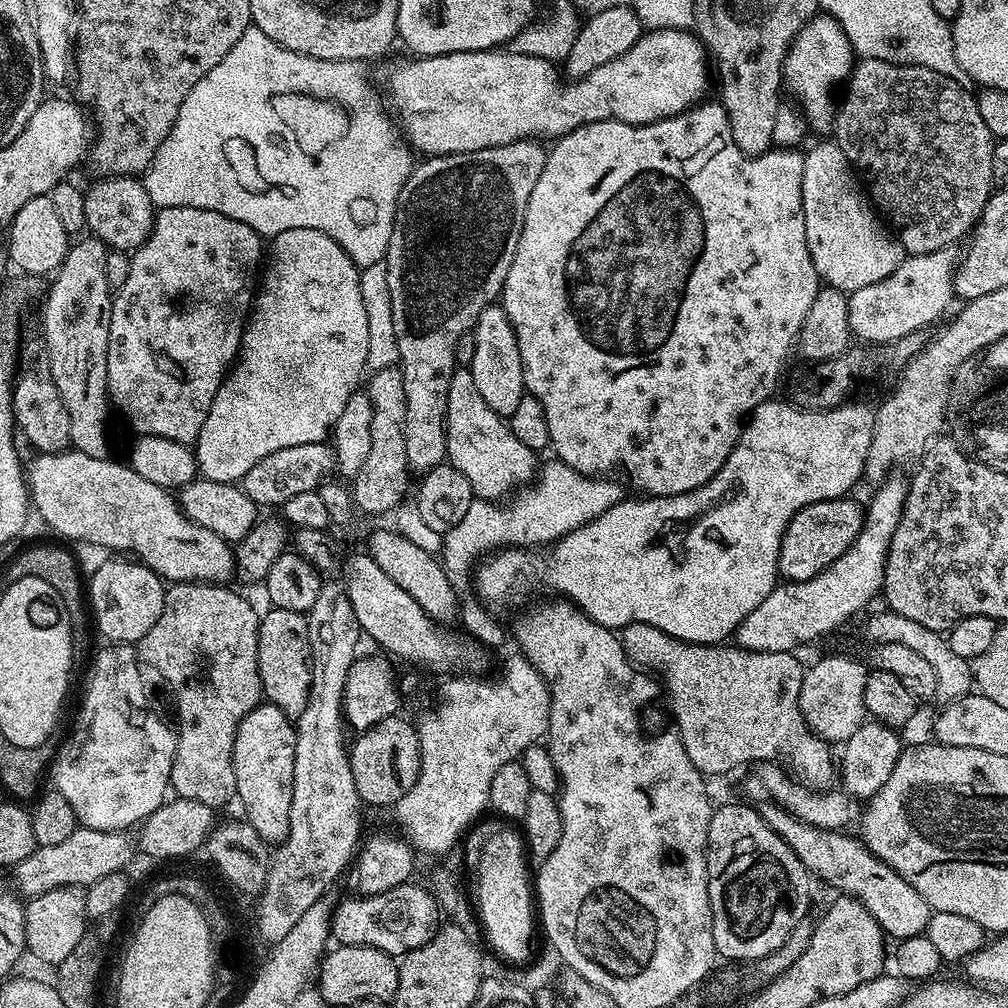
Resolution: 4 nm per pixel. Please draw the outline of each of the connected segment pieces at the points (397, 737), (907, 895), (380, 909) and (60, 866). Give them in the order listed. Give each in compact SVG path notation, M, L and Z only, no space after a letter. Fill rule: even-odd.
M397 714L390 718L382 718L382 722L378 722L365 732L359 733L353 744L351 741L348 752L350 771L354 776L355 789L358 790L360 799L365 805L395 805L396 801L402 798L402 794L406 794L406 790L410 790L410 786L414 786L414 782L418 778L420 773L420 743L418 742L416 725L411 719L409 721L403 720L402 717L403 715Z
M764 802L764 805L759 805L758 811L761 818L770 826L770 830L774 830L774 834L778 834L784 839L786 846L790 846L790 850L794 850L794 854L800 859L802 866L807 868L817 881L819 881L818 879L825 880L830 887L837 888L835 890L837 893L850 896L858 901L872 915L874 922L878 922L878 926L884 931L885 937L892 939L893 936L893 941L899 942L906 938L923 936L927 933L928 923L933 911L932 907L926 902L926 898L922 898L922 894L918 894L918 890L914 890L914 886L910 886L910 882L906 882L906 878L902 878L902 874L898 874L890 866L886 866L886 862L882 862L878 857L873 856L863 840L844 830L816 829L812 824L803 824L790 815L785 808L780 808L777 804L771 802ZM812 835L824 840L824 848L820 844L814 845L813 848L803 848L800 845L800 839L803 836ZM847 847L853 848L862 859L868 860L869 868L864 868L862 861L855 860L852 857L851 850ZM823 852L825 856L824 864L820 861L820 855Z
M409 882L394 890L386 890L382 894L357 895L356 900L344 900L341 904L339 901L332 913L331 939L337 945L357 944L377 948L383 952L389 952L393 958L400 958L406 952L413 952L418 946L430 942L442 924L440 905L437 904L435 895L427 887L425 888L419 888L416 882Z
M77 826L70 838L57 842L55 846L38 846L30 854L30 858L22 858L14 866L16 880L14 888L21 897L41 896L50 890L59 888L78 888L98 882L98 878L106 878L106 874L124 872L132 860L134 844L128 841L129 833L103 832Z

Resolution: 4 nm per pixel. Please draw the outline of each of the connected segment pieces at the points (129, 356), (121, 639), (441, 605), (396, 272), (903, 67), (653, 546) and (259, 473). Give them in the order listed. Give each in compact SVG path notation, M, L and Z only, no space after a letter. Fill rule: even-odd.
M194 206L162 208L155 213L152 233L142 242L140 248L131 253L126 282L120 288L115 289L110 314L110 334L106 354L108 399L112 401L115 411L119 415L120 412L124 415L124 420L133 428L133 433L170 438L174 442L182 442L189 446L195 445L196 435L202 430L202 422L206 422L206 414L210 414L210 402L214 402L214 394L218 386L228 375L240 351L240 340L244 337L244 326L248 322L248 313L252 307L254 289L257 287L258 273L261 268L262 238L257 232L250 230L246 222L226 218L226 214L218 214L214 210L198 210Z
M116 559L120 560L108 560L98 565L92 581L87 581L86 596L90 601L90 616L95 631L100 631L105 641L136 646L146 630L158 622L158 614L162 614L166 584L155 572L135 559Z
M380 528L373 536L371 533L367 537L367 555L372 556L374 562L382 566L382 571L393 582L398 582L398 586L402 586L402 590L406 590L406 594L410 594L410 598L414 598L414 602L418 602L418 606L422 606L422 610L426 610L432 620L445 626L451 625L451 620L455 621L458 616L458 593L450 582L443 563L435 555L414 546L402 533L389 528Z
M529 138L515 140L506 146L494 146L483 148L473 152L459 152L449 156L429 156L421 159L413 167L408 180L402 186L400 197L396 203L396 217L390 234L390 246L382 263L386 266L386 282L390 282L390 310L394 310L394 334L398 337L398 361L402 374L402 382L406 390L406 418L404 419L404 437L406 438L406 458L409 469L413 473L423 474L429 472L434 466L445 463L448 455L448 395L450 394L450 378L456 373L457 362L454 354L454 346L458 346L458 338L462 334L472 331L476 327L482 310L486 310L489 304L499 297L504 289L506 274L510 270L510 262L514 262L514 250L518 250L518 238L524 229L526 218L526 206L530 198L530 190L538 183L538 177L542 174L542 166L546 166L548 153L545 145L539 139Z
M857 59L852 72L843 85L842 95L838 100L834 121L835 132L834 143L840 147L842 154L846 154L846 158L851 162L857 177L862 181L877 213L890 225L907 255L930 254L934 250L953 247L957 243L955 240L962 239L961 241L963 241L976 227L976 221L980 219L988 197L994 191L992 167L994 166L994 150L997 141L990 134L990 126L986 126L986 122L982 122L982 114L978 114L976 96L969 89L958 86L958 82L954 82L954 78L946 78L942 74L938 74L938 70L930 70L926 66Z
M769 398L761 402L748 417L743 428L740 429L740 437L730 450L722 470L710 478L698 490L690 490L686 494L677 496L649 496L636 498L640 500L628 500L621 498L618 503L612 504L610 510L598 514L590 522L578 526L570 534L566 534L555 544L547 549L548 552L536 564L536 572L540 580L548 588L553 588L553 593L572 601L576 607L582 609L589 618L604 628L619 630L633 622L642 622L646 626L654 626L674 638L683 640L685 644L718 644L723 645L724 640L735 633L736 628L744 621L750 610L758 610L758 605L770 594L778 583L778 569L780 567L780 547L782 546L782 534L790 522L790 518L798 510L810 506L814 502L823 500L839 500L847 497L848 492L856 483L861 483L864 474L864 459L870 450L870 438L874 434L875 411L864 404L852 404L845 402L838 408L827 410L801 410L791 403L783 404L780 398Z
M327 443L286 446L286 450L274 450L274 454L266 454L262 462L254 462L253 468L246 470L242 487L257 506L282 506L288 500L304 498L315 493L320 485L329 479L328 475L334 472L336 467L336 455Z

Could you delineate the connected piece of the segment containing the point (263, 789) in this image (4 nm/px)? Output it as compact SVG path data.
M261 702L254 710L250 710L250 714L246 714L246 718L242 718L234 738L232 765L234 766L238 804L244 807L245 814L243 815L265 842L284 841L287 831L290 830L290 804L294 791L295 734L296 726L293 717L278 710L278 706Z

